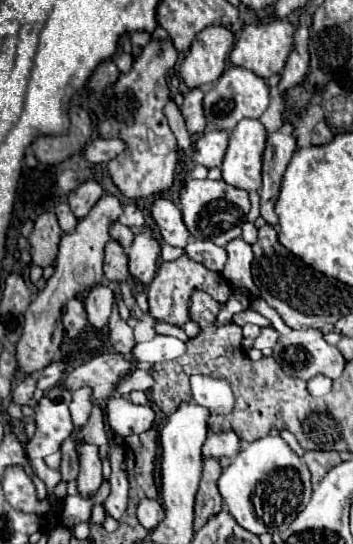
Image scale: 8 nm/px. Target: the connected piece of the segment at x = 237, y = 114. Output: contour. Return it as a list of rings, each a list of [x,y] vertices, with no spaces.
[[[230,67],[222,73],[222,77],[214,83],[214,87],[204,97],[204,111],[208,127],[212,129],[224,129],[232,131],[238,121],[242,119],[258,119],[270,101],[270,89],[266,79],[258,77],[254,71],[248,71],[244,67]]]

